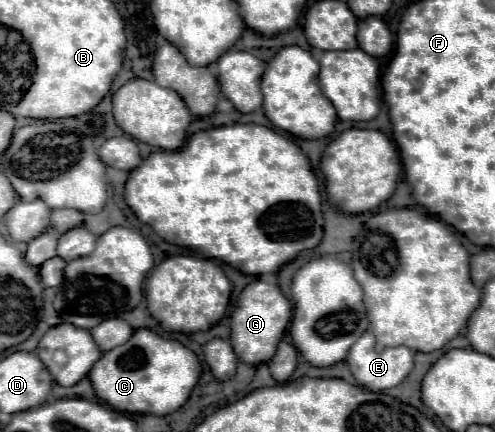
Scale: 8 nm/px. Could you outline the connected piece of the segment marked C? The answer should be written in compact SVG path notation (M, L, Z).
M136 329L122 347L102 353L88 377L96 395L118 411L170 415L188 401L200 373L202 365L192 349L176 339L164 339L150 329Z

